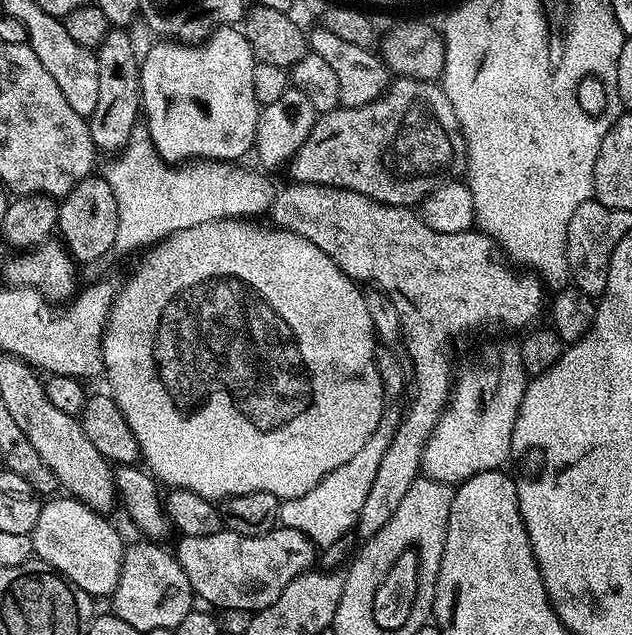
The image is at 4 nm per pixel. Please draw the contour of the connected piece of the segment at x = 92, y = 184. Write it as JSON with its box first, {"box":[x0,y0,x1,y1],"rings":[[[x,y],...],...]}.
{"box":[58,173,118,264],"rings":[[[93,173],[76,184],[59,204],[58,235],[77,264],[92,263],[111,252],[118,232],[118,204],[107,181]]]}

